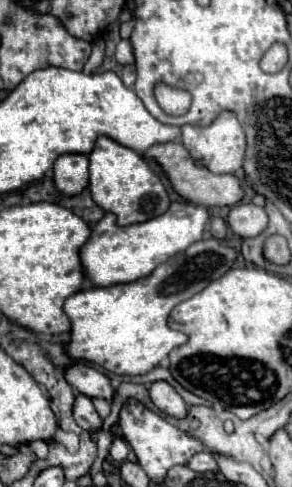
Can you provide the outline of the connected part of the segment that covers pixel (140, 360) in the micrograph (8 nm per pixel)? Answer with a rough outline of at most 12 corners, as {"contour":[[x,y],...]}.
{"contour":[[199,240],[149,276],[65,300],[67,352],[147,374],[187,342],[171,310],[227,274]]}

